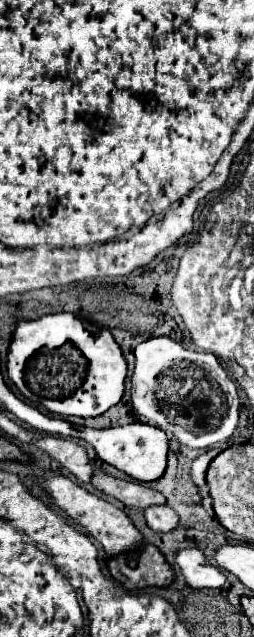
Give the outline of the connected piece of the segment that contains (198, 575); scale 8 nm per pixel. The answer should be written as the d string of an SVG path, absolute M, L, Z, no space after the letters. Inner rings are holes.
M179 548L175 564L185 578L185 584L191 588L221 588L227 580L219 568L205 560L205 554L199 548Z

